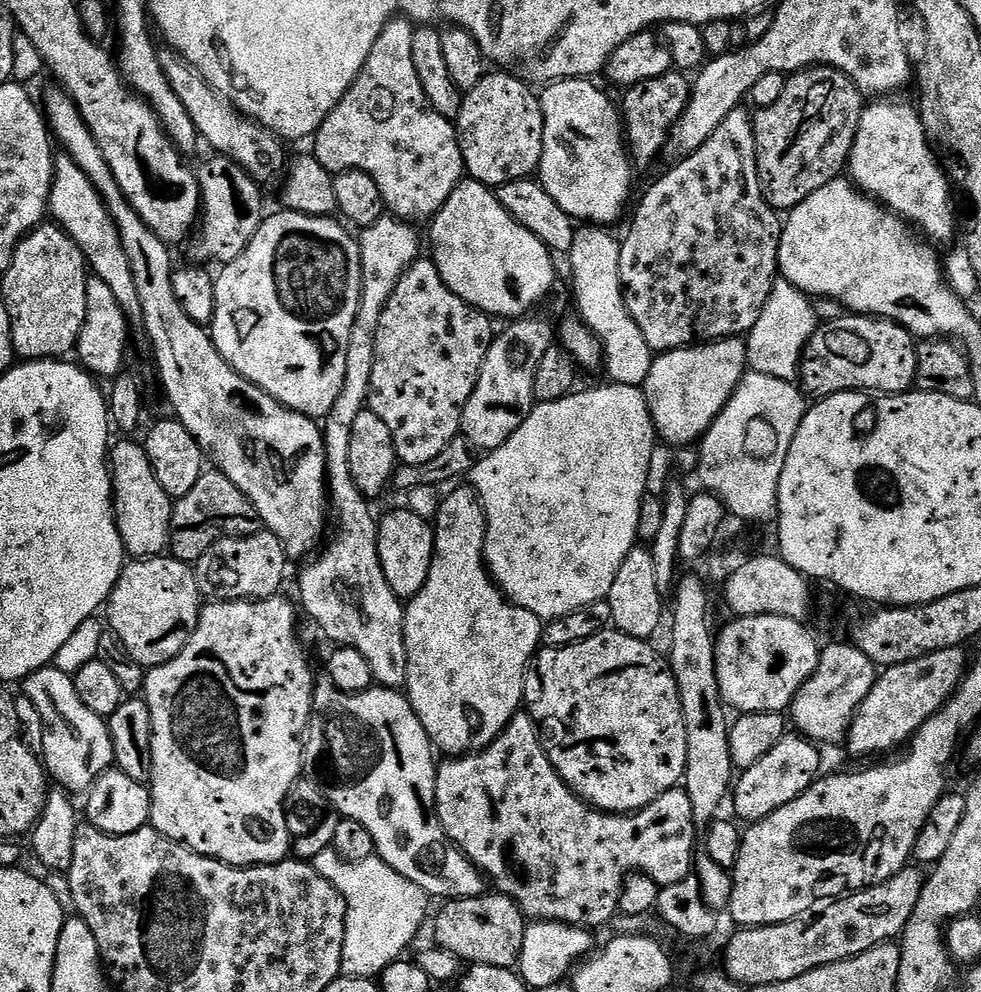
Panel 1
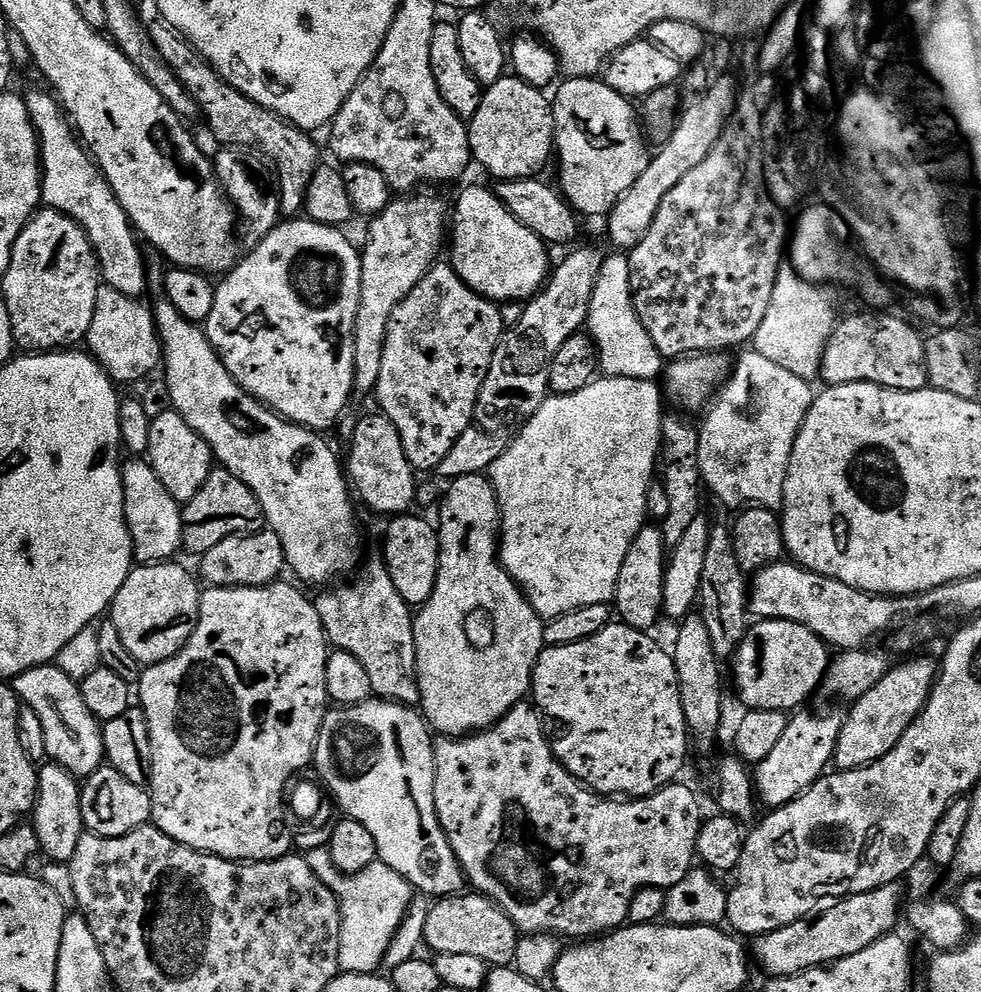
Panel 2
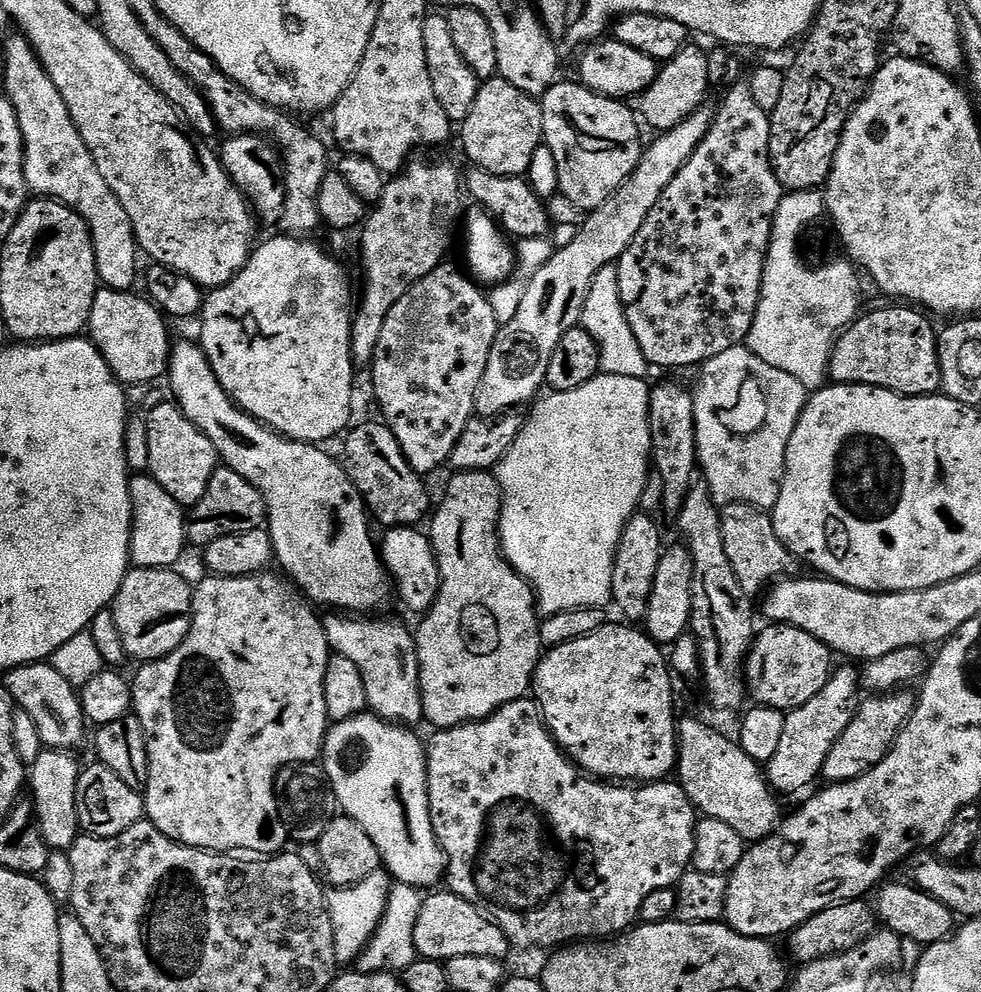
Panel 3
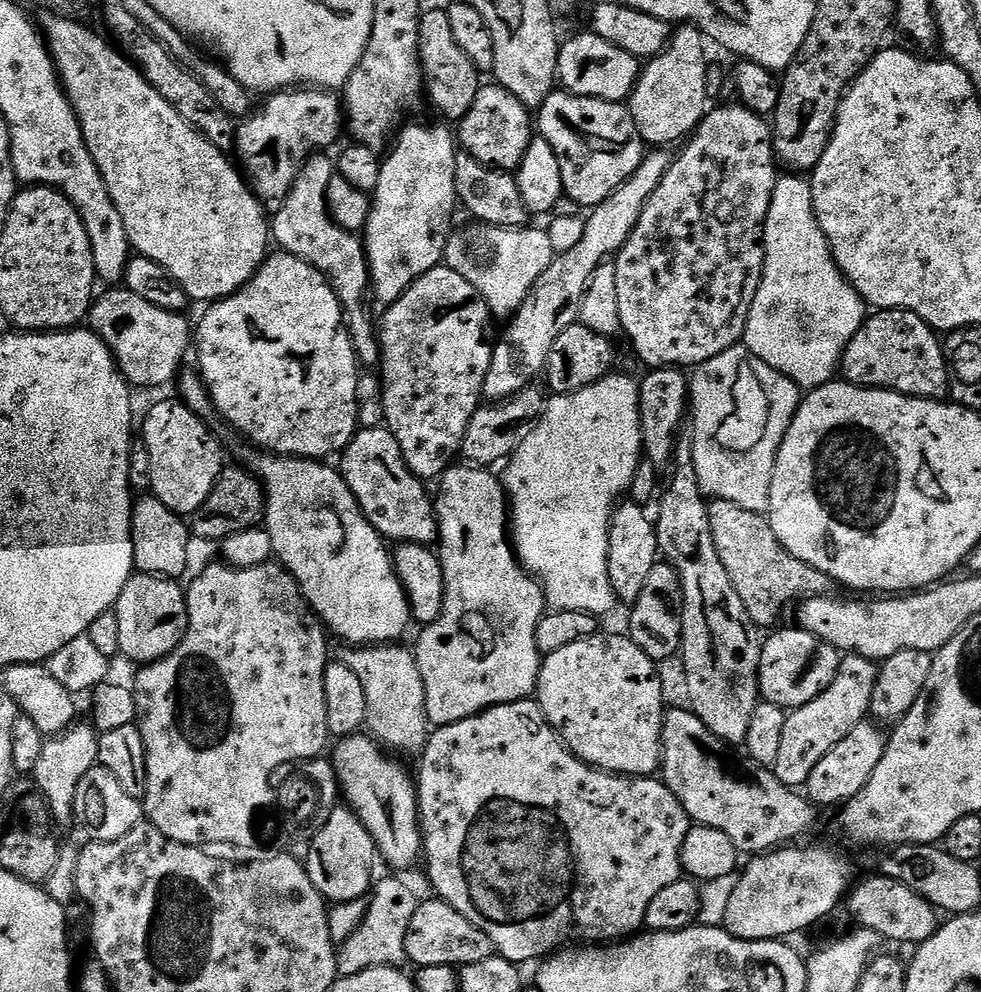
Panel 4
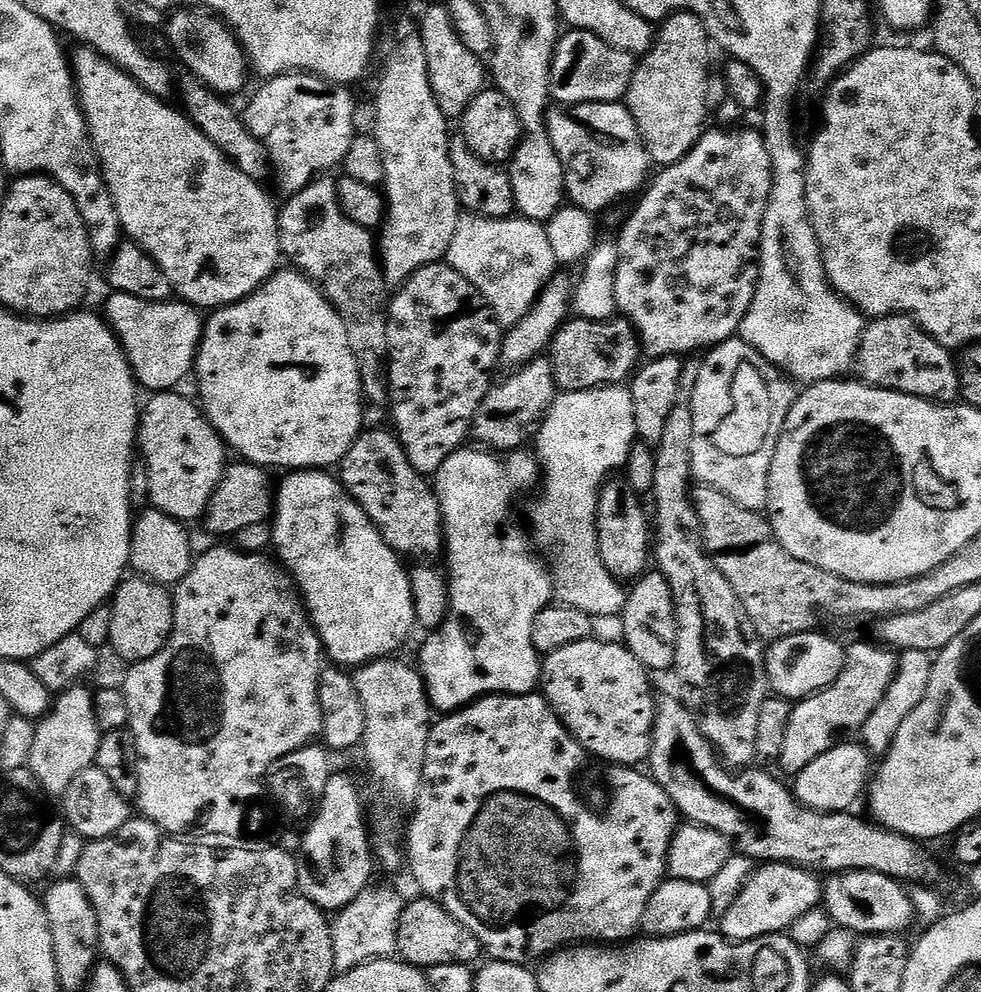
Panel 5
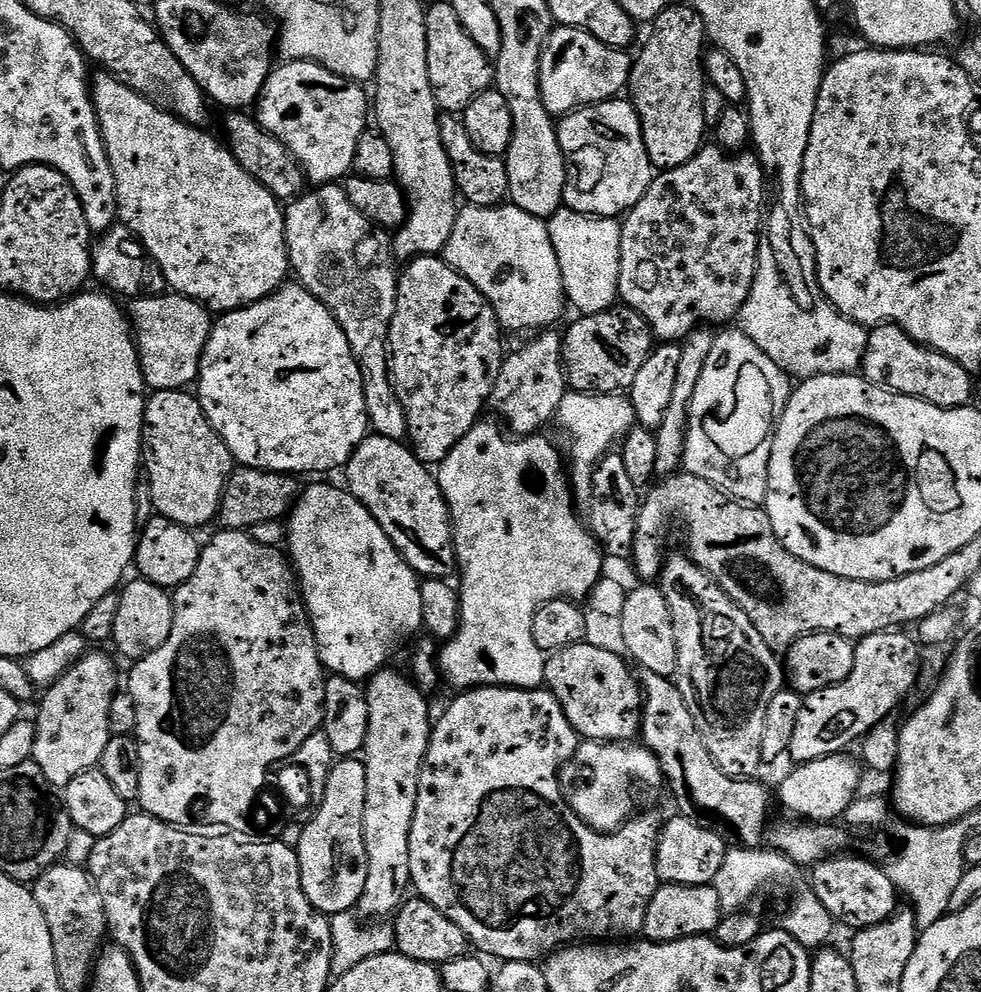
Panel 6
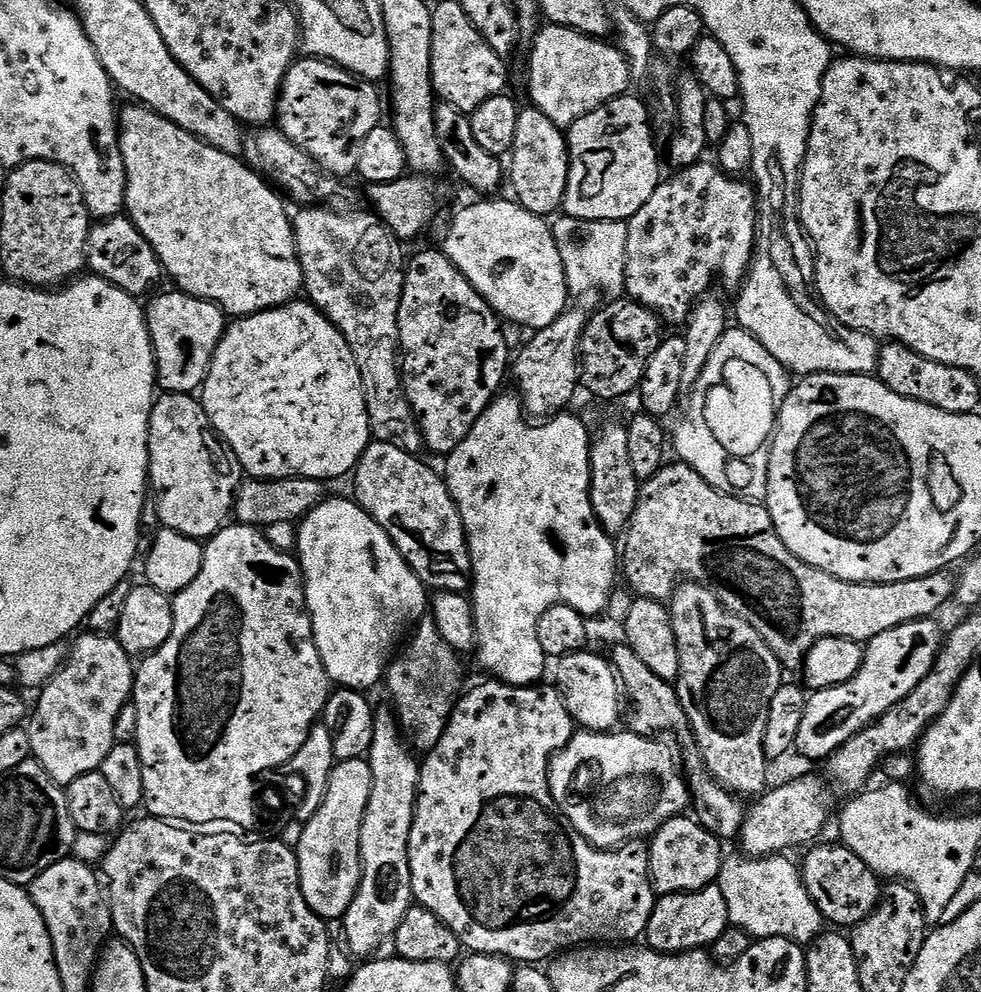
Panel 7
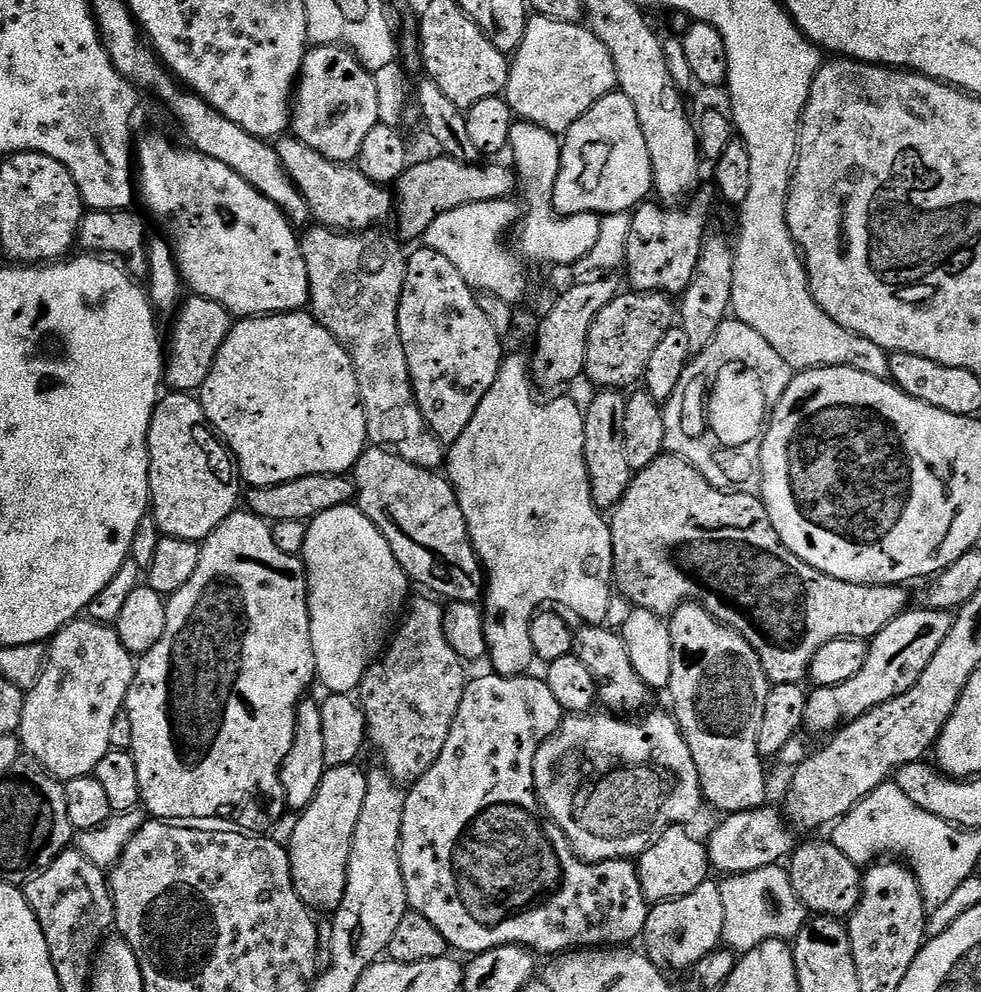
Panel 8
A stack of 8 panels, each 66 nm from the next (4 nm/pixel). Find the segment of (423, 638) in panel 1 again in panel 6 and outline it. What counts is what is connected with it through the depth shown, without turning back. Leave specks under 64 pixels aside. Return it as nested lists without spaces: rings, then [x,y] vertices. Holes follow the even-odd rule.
[[[477,422],[465,434],[462,442],[458,442],[458,446],[454,446],[454,450],[450,450],[450,454],[446,454],[446,458],[434,472],[436,480],[440,483],[444,501],[448,503],[448,513],[452,516],[452,540],[456,543],[456,563],[458,565],[458,577],[460,576],[460,584],[458,583],[460,625],[455,634],[452,635],[451,640],[439,649],[438,663],[443,679],[447,683],[449,680],[456,687],[456,690],[486,688],[489,686],[539,688],[542,684],[541,677],[539,675],[532,676],[532,656],[536,658],[541,655],[532,633],[534,614],[538,614],[538,610],[542,606],[546,606],[546,602],[558,600],[572,594],[568,592],[576,592],[579,588],[585,588],[585,590],[595,588],[602,579],[600,571],[604,568],[606,556],[596,537],[586,527],[585,521],[581,517],[581,521],[576,517],[575,506],[577,507],[577,505],[574,503],[574,493],[570,487],[570,476],[566,471],[566,460],[565,457],[564,460],[560,457],[559,450],[544,437],[544,434],[517,438],[505,431],[499,423],[496,423],[497,425],[484,423]]]

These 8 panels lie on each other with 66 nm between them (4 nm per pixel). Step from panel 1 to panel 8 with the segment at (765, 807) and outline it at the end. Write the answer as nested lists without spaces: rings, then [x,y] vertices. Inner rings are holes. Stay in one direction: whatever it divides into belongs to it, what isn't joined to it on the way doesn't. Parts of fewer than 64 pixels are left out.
[[[927,606],[919,607],[903,612],[872,637],[866,662],[862,670],[850,678],[850,682],[816,688],[809,695],[804,715],[804,728],[807,731],[835,733],[845,722],[854,721],[862,714],[906,694],[906,690],[910,690],[910,686],[922,678],[922,670],[930,666],[930,658],[934,658],[946,634],[950,634],[954,616],[952,612],[934,612]]]

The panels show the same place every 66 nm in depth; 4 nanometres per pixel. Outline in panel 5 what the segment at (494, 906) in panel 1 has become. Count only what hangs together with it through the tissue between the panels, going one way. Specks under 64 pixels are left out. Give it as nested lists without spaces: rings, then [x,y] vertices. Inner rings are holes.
[[[409,899],[402,914],[401,928],[398,930],[397,953],[405,964],[413,964],[421,970],[434,966],[446,966],[446,962],[458,962],[469,966],[482,956],[478,938],[458,922],[446,909],[433,900]]]

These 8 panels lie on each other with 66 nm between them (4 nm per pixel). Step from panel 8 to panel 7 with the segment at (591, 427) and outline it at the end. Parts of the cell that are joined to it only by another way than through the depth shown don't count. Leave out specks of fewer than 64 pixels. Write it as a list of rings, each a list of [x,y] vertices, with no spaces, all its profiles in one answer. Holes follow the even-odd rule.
[[[622,419],[608,420],[591,437],[592,446],[592,509],[598,522],[609,534],[623,533],[636,509],[640,497],[641,481],[630,467],[627,449],[628,425]]]

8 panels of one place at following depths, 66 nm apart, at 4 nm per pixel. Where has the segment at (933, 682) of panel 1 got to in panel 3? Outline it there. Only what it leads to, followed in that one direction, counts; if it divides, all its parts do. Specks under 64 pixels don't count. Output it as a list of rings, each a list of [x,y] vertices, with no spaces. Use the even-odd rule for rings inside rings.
[[[897,690],[887,694],[872,694],[857,707],[854,718],[846,730],[834,742],[830,754],[824,763],[823,779],[828,784],[841,784],[847,780],[853,780],[866,775],[870,769],[892,749],[904,724],[912,717],[912,711],[916,708],[916,696],[908,693],[908,690]]]

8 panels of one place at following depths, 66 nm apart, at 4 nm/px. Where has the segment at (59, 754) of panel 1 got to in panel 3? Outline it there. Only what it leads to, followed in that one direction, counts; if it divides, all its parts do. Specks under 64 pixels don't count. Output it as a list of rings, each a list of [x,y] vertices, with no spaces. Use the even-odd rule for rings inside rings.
[[[51,662],[24,664],[21,668],[12,668],[3,673],[2,682],[11,694],[19,711],[30,714],[34,718],[34,726],[38,726],[38,738],[42,738],[45,749],[76,750],[84,740],[86,721],[80,705],[80,693],[77,688],[58,670],[54,670]]]

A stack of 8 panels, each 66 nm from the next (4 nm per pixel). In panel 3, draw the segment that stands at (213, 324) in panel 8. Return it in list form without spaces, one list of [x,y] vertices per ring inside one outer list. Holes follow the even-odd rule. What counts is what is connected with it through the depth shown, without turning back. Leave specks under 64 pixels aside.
[[[101,287],[94,298],[94,306],[90,310],[86,327],[87,339],[102,354],[102,358],[110,366],[110,370],[116,375],[121,385],[148,384],[156,380],[160,375],[167,373],[170,368],[170,353],[173,341],[168,340],[168,324],[163,312],[143,295],[136,296],[135,291],[119,292],[113,288]]]

